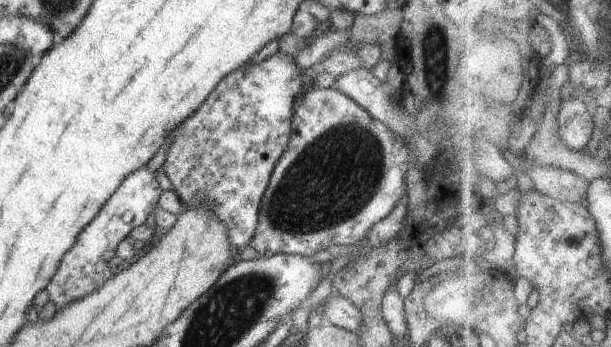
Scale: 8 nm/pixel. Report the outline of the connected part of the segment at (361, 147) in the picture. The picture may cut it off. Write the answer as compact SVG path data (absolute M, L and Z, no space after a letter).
M318 88L308 91L302 102L296 104L295 113L291 120L291 133L288 148L279 158L274 170L269 178L269 185L261 200L261 209L259 212L259 225L256 229L256 236L253 238L252 244L261 256L271 257L278 253L299 254L310 258L316 252L327 250L331 245L346 245L351 248L357 248L365 244L366 237L370 233L371 227L376 223L388 217L399 201L405 196L407 184L405 183L408 170L415 167L415 150L413 145L406 143L394 134L384 123L373 119L358 103L355 103L338 90Z

